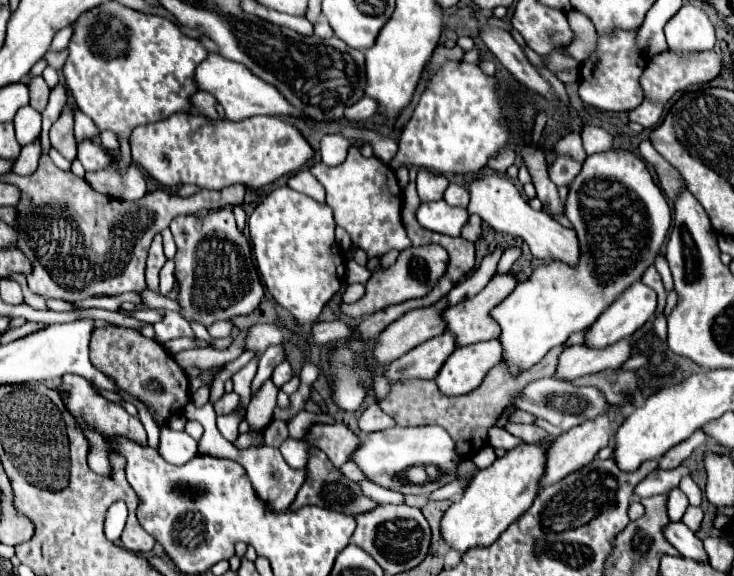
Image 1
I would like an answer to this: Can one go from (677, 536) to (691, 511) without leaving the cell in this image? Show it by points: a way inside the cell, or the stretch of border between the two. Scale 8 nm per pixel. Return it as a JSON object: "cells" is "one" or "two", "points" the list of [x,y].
{"cells":"two","points":[[681,521],[684,522],[684,524],[686,524],[686,526],[688,526],[690,530],[693,530],[696,533]]}

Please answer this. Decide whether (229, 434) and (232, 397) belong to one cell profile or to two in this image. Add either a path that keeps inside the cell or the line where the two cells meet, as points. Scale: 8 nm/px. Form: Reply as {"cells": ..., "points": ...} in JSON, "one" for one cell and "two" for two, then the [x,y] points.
{"cells":"two","points":[[217,417],[227,416],[228,414],[235,412]]}

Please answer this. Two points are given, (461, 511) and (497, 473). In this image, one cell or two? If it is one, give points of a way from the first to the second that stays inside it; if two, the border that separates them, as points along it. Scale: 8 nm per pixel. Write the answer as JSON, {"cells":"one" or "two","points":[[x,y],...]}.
{"cells":"one","points":[[479,490]]}

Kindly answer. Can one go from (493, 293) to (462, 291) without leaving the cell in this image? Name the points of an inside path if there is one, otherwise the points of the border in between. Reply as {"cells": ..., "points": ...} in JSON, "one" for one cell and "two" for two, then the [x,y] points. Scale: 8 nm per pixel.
{"cells":"two","points":[[445,309],[476,296],[478,292],[481,292],[486,287],[492,276],[496,274]]}

